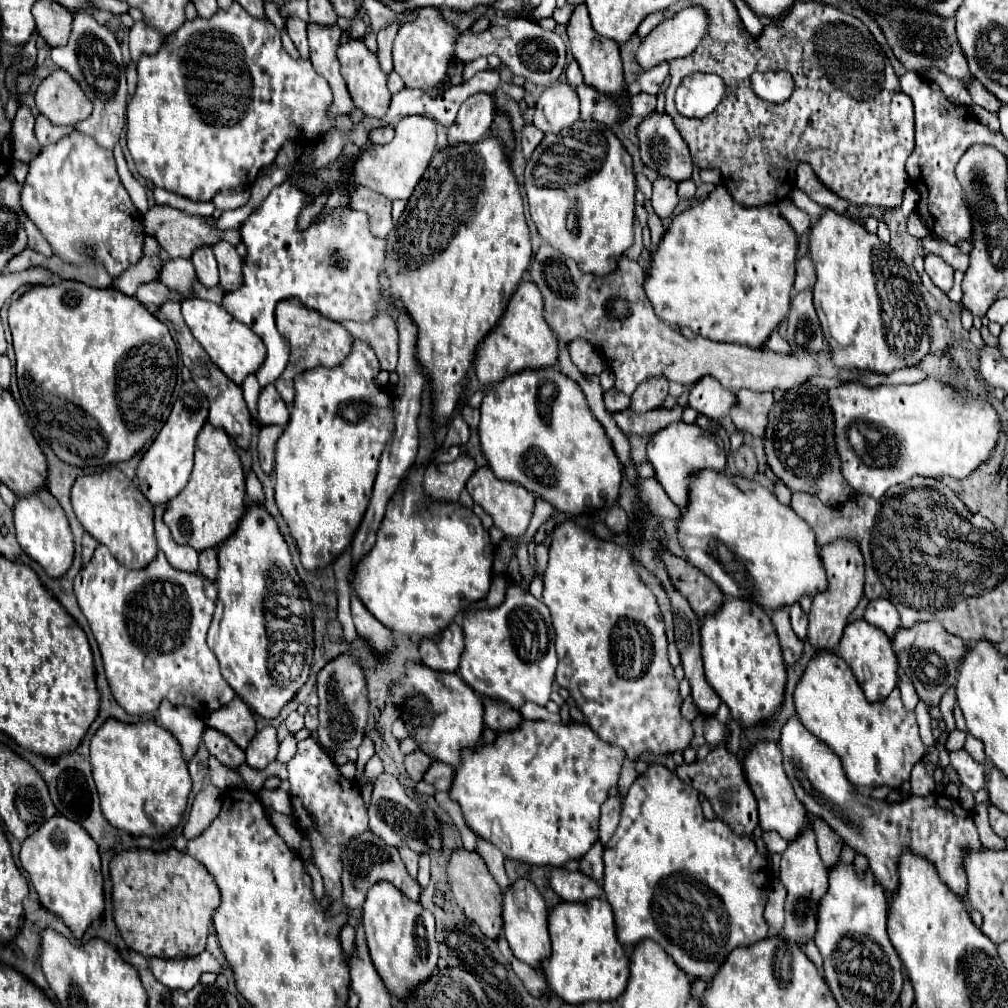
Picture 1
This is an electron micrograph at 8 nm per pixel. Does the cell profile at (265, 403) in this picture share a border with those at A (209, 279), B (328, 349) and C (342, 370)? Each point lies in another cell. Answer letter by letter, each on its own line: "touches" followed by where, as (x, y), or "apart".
A: apart
B: touches (280, 396)
C: touches (289, 416)

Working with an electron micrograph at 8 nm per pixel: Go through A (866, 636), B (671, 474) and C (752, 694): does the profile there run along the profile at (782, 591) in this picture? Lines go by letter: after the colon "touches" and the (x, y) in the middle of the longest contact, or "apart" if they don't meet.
A: apart
B: touches (688, 481)
C: touches (749, 600)

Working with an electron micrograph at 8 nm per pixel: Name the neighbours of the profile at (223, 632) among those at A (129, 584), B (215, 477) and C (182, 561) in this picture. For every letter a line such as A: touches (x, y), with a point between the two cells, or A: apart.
A: touches (215, 653)
B: touches (235, 529)
C: apart

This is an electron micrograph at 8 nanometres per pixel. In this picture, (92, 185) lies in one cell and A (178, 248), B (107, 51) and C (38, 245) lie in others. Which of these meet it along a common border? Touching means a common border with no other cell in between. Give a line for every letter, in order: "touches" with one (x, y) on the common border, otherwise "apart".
A: touches (143, 226)
B: touches (93, 138)
C: touches (41, 234)

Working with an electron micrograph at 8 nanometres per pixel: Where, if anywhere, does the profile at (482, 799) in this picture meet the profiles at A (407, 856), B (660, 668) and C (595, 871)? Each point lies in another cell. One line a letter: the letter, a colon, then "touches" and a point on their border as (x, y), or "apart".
A: apart
B: touches (606, 740)
C: touches (590, 848)

